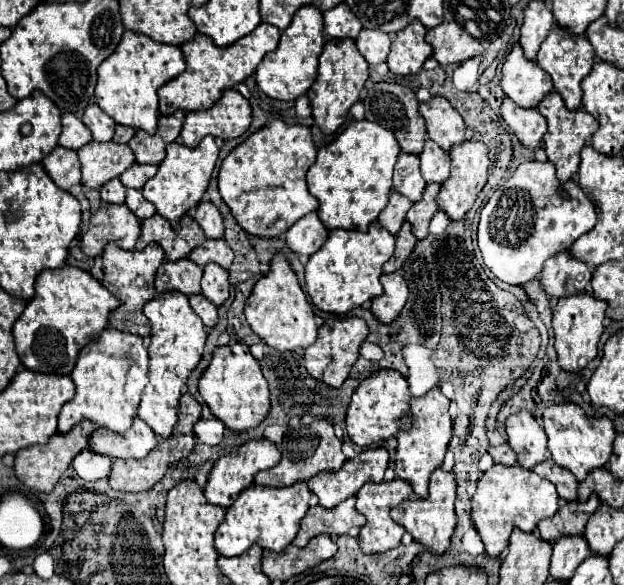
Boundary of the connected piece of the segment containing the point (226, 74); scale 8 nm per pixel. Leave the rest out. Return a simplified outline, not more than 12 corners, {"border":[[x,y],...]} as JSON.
{"border":[[261,22],[227,48],[181,46],[185,72],[159,88],[159,114],[209,110],[277,48]]}

